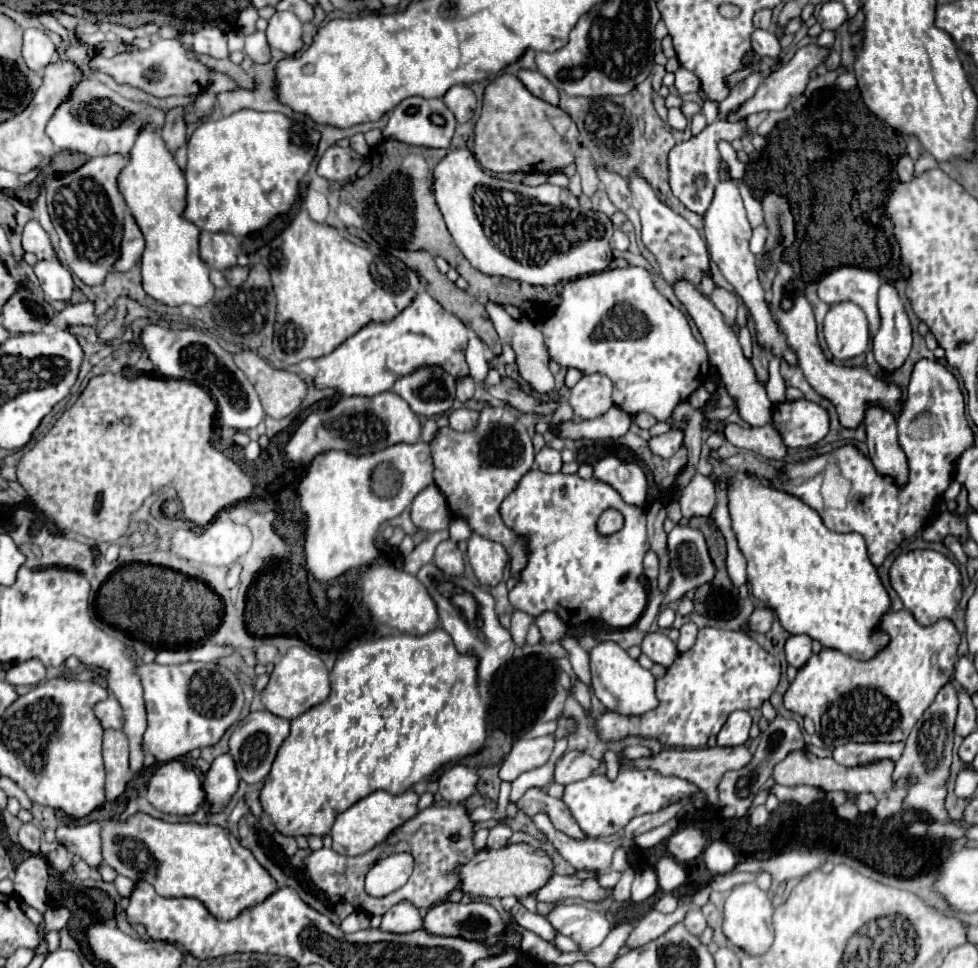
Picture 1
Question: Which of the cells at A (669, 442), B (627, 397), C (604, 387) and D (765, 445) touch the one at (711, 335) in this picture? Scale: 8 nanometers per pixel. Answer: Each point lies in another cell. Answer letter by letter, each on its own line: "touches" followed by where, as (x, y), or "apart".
A: apart
B: touches (706, 352)
C: apart
D: touches (759, 425)

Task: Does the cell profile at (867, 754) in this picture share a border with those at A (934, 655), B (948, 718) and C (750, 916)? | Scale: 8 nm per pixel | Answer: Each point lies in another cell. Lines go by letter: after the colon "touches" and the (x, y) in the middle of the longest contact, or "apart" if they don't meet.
A: touches (868, 742)
B: touches (902, 752)
C: apart

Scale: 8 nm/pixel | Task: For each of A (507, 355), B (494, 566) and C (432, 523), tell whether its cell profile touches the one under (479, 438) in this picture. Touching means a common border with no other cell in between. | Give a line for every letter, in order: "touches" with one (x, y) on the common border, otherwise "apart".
A: apart
B: touches (494, 541)
C: touches (445, 499)

